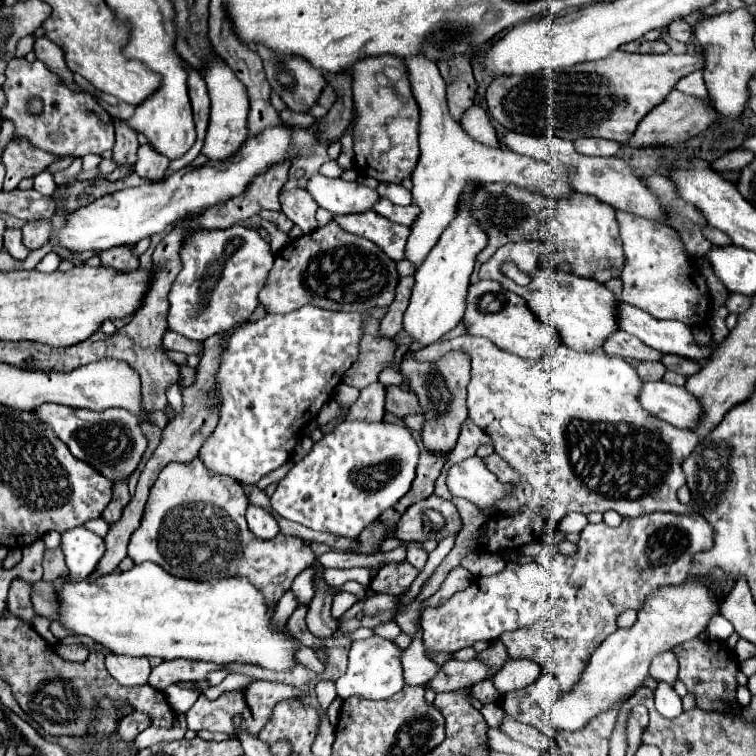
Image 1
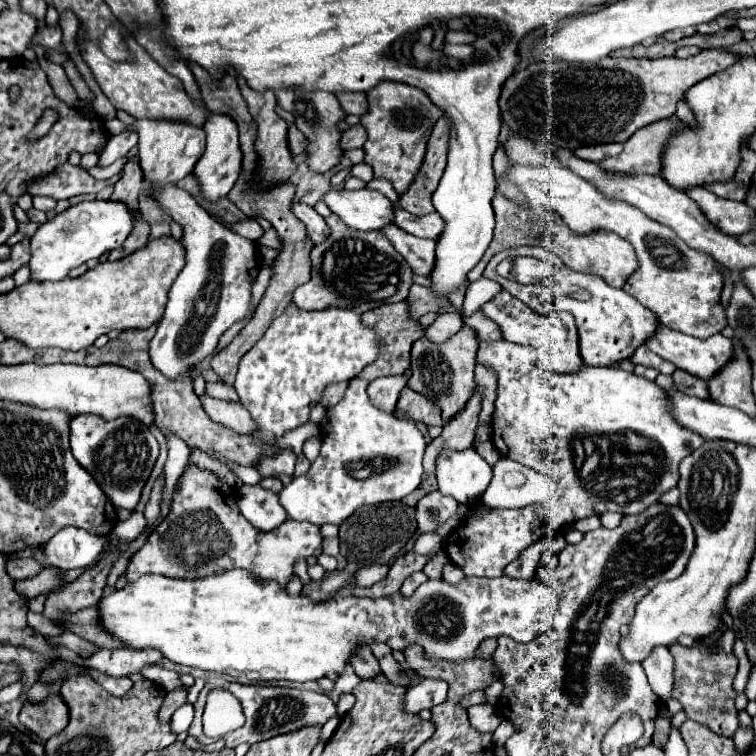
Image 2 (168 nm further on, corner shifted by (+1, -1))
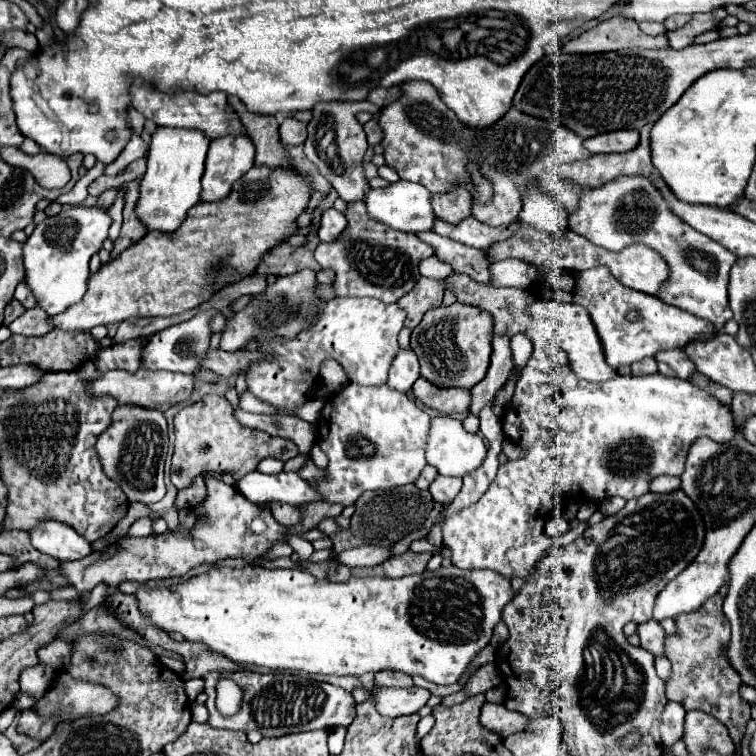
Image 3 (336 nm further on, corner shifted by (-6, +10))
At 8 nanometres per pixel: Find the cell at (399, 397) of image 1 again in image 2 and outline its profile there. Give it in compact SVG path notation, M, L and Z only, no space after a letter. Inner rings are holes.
M404 387L400 391L396 411L410 417L410 419L414 419L414 421L422 421L424 425L442 425L440 409L432 401L422 397L420 393L410 391L408 387Z

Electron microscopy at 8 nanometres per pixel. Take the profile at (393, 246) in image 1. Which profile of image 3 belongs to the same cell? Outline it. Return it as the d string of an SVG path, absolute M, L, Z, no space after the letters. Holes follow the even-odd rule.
M423 232L419 234L419 238L427 244L431 244L437 252L437 256L445 262L449 262L453 266L455 272L459 274L469 274L471 278L475 278L477 282L489 282L491 274L489 274L489 254L465 244L459 244L451 238L443 238L435 232Z

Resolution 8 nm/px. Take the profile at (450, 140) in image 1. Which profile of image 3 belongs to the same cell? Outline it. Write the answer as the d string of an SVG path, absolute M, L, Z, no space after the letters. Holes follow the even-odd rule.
M621 176L607 182L603 188L585 192L585 196L581 196L579 210L569 216L569 228L579 232L595 246L613 252L621 252L631 244L645 244L653 248L667 260L671 268L671 276L667 284L663 284L659 298L679 310L705 318L717 330L723 330L723 324L731 318L727 284L729 270L737 256L709 236L703 236L691 228L687 222L675 216L667 204L669 202L663 198L653 178Z

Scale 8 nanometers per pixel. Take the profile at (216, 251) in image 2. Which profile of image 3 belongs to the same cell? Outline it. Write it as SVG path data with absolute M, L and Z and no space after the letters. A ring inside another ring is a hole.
M209 310L209 312L199 312L193 320L177 324L177 326L169 326L161 332L157 332L149 344L143 350L143 360L141 366L145 370L169 370L169 372L185 372L185 374L193 374L195 368L199 366L199 358L203 356L205 348L209 348L209 340L211 340L211 328L209 328L209 318L215 316L217 310Z

